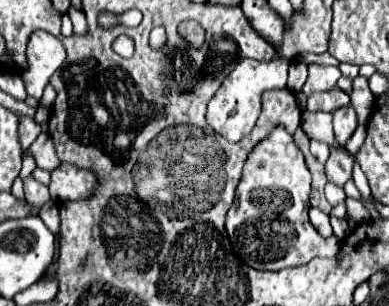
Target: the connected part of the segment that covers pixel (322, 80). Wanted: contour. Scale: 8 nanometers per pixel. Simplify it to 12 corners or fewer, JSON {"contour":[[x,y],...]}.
{"contour":[[309,64],[303,89],[332,89],[341,76],[337,66]]}

